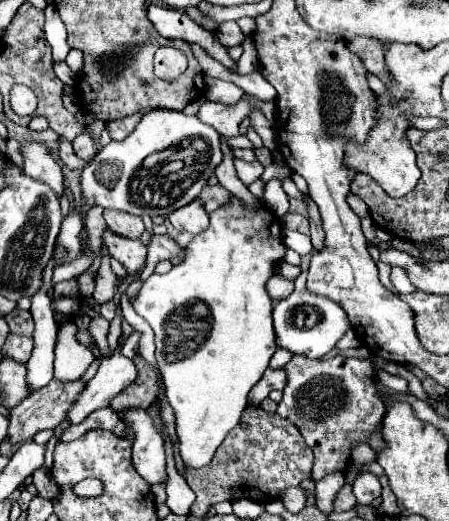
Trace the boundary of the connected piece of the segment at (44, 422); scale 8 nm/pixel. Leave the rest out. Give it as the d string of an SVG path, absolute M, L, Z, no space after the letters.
M52 380L46 388L42 390L36 390L32 396L28 396L26 400L22 400L16 408L10 410L10 426L8 426L8 442L12 446L20 444L20 442L26 442L26 440L32 440L32 436L38 432L38 430L46 430L46 428L56 428L60 422L66 420L66 412L68 408L74 404L78 392L82 392L84 384L80 380L74 380L74 382L56 382Z

